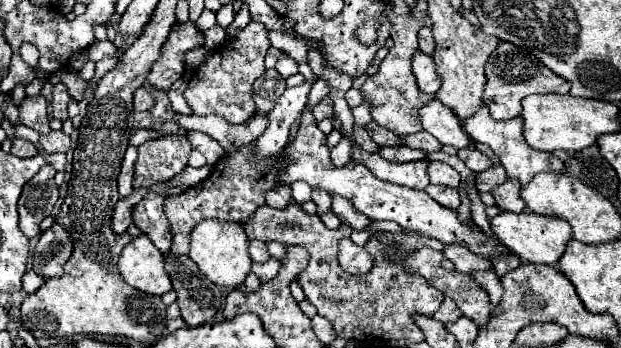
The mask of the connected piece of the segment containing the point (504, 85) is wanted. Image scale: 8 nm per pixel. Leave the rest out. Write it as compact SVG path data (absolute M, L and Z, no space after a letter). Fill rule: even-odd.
M500 42L496 46L496 50L490 54L490 58L486 62L486 90L484 90L484 102L490 108L490 116L494 120L510 120L514 116L520 116L522 98L526 98L530 94L548 94L548 92L568 94L570 84L568 84L568 80L564 80L558 74L554 74L552 70L548 70L530 52L526 52L514 44L508 44L508 42Z

